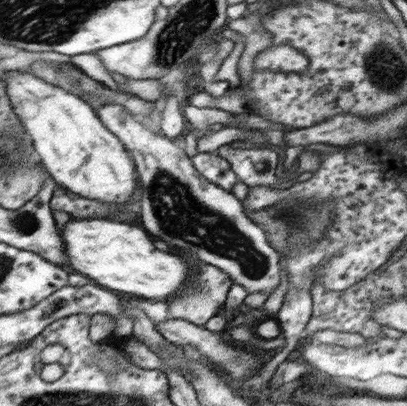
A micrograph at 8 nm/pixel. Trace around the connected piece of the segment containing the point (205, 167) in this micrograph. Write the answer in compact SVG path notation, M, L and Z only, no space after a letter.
M198 152L193 163L210 183L218 184L218 187L225 188L226 191L232 192L232 187L240 182L236 172L230 167L230 162L218 153Z

